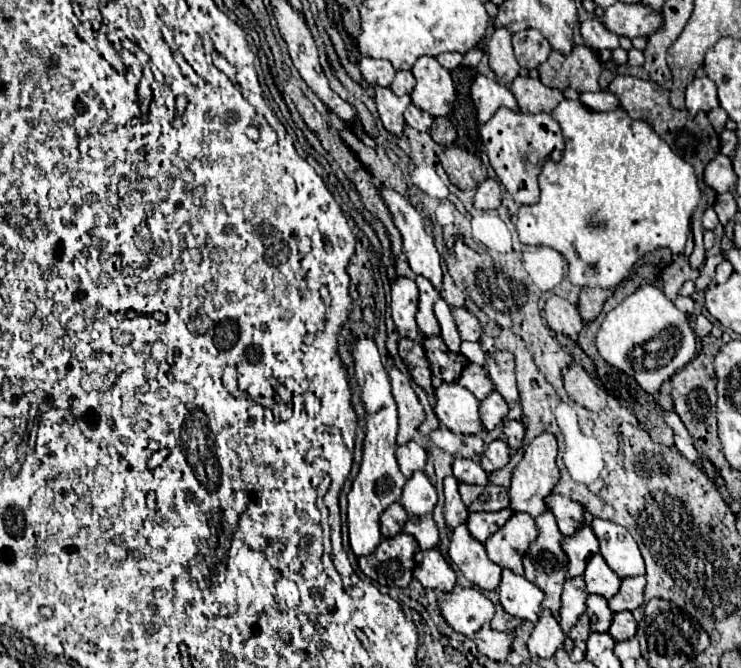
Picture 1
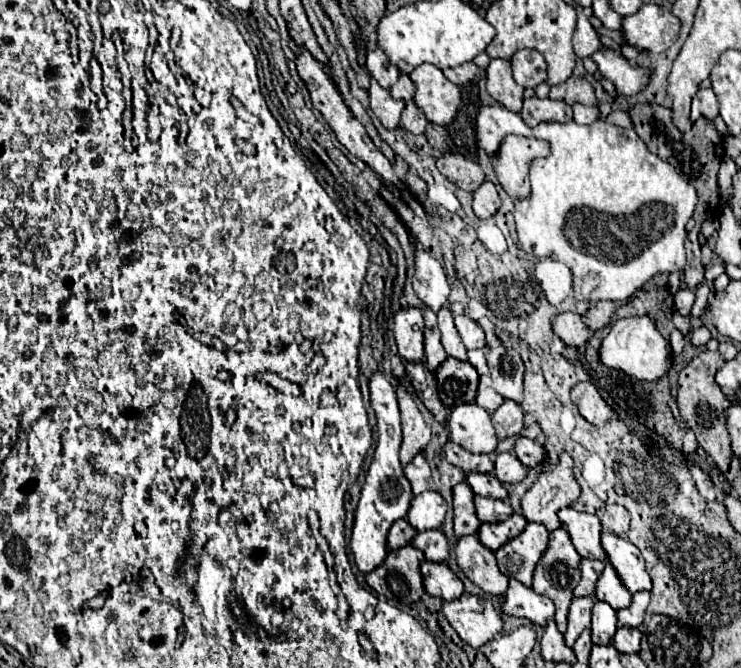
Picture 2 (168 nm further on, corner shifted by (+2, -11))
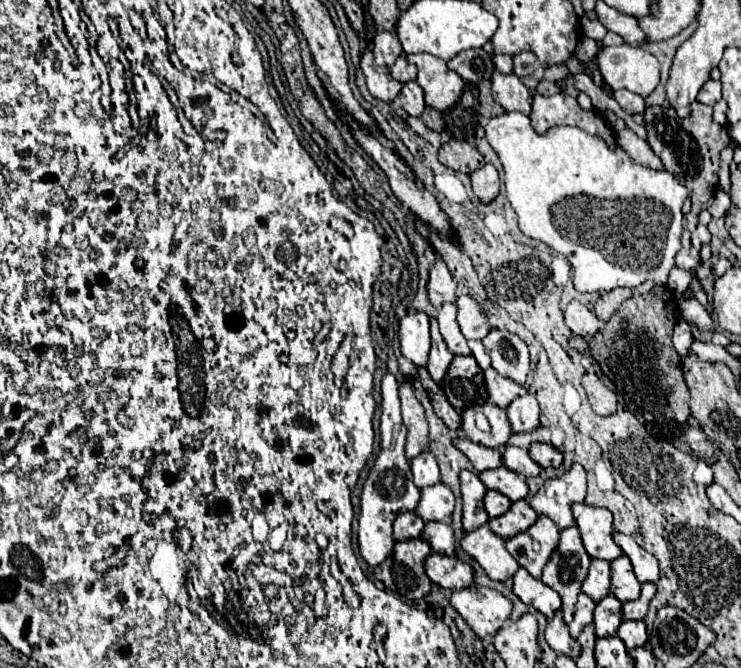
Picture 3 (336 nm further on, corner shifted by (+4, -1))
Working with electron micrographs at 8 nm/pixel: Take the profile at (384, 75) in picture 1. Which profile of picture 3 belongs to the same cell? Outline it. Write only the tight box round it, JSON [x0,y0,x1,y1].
[372,31,402,67]

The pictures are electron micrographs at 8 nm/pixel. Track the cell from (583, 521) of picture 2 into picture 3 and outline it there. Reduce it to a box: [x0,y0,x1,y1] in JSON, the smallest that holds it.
[572,503,622,561]

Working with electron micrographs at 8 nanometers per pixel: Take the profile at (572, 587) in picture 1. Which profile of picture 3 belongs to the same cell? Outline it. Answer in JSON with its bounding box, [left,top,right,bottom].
[570,593,596,639]

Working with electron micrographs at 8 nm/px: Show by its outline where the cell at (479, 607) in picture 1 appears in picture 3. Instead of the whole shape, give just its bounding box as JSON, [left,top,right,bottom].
[450,585,512,639]

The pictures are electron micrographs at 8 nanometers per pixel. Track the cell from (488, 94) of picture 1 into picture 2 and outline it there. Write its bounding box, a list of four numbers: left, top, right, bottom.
[476,103,696,301]

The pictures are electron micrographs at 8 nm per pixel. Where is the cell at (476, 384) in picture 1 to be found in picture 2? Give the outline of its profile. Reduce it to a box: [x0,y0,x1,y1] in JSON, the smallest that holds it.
[476,375,502,413]

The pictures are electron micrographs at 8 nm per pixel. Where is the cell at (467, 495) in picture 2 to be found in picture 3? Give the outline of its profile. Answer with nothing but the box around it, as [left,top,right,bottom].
[460,471,490,531]

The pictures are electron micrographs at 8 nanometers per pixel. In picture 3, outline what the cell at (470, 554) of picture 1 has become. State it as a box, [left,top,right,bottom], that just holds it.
[462,523,520,581]

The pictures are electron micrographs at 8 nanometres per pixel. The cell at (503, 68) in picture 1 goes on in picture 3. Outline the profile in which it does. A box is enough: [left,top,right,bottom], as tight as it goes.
[492,71,532,115]

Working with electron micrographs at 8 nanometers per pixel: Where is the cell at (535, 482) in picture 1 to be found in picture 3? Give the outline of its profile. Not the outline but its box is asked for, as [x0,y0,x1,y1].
[530,465,586,529]

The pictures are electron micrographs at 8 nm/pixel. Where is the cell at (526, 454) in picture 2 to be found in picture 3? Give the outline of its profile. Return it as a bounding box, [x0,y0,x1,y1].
[530,443,562,469]

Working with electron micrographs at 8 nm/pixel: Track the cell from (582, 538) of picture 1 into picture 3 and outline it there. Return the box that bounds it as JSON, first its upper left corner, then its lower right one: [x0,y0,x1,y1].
[582,559,610,601]

